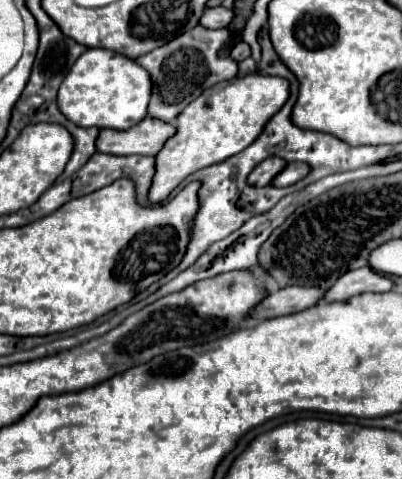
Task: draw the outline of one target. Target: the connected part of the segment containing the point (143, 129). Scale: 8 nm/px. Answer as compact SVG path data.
M145 117L129 131L101 131L97 137L97 151L111 155L157 155L175 131L177 129L171 123L161 119L155 123L153 117Z

